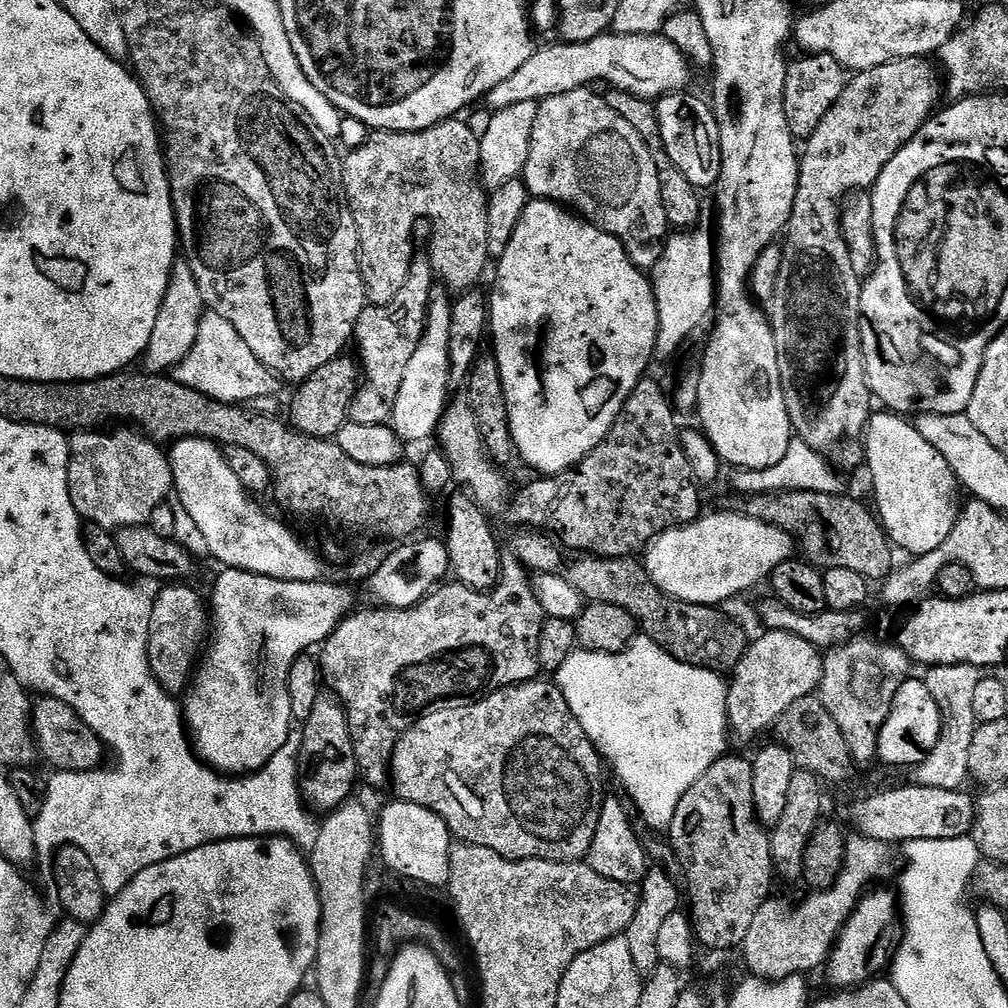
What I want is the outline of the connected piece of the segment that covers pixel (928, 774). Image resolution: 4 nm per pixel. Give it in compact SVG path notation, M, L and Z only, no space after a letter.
M955 664L954 666L938 666L937 668L928 668L923 673L922 679L926 690L934 694L934 702L938 702L938 710L942 718L942 734L938 738L938 746L930 750L930 754L921 764L915 765L914 776L915 783L922 786L934 786L942 790L954 790L955 788L963 789L964 783L969 783L968 766L970 764L970 746L974 746L974 734L977 730L976 719L974 718L973 695L978 686L982 675L981 669L970 666L969 664Z

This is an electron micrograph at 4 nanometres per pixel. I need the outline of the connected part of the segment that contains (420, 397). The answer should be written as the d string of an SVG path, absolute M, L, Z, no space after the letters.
M436 288L432 291L426 306L428 314L423 338L406 366L406 375L402 378L402 387L399 388L398 398L394 402L390 427L404 442L424 440L427 436L429 439L435 433L437 425L440 424L444 405L450 399L448 362L452 300L447 295L449 296L449 293L442 288Z

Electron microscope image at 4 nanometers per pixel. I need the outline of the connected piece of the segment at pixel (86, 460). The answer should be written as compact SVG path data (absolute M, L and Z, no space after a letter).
M128 426L115 430L93 430L78 432L71 437L72 461L70 462L70 498L76 512L87 523L97 524L109 530L148 524L158 505L167 501L172 487L172 465L165 449L154 440L149 440L143 432Z

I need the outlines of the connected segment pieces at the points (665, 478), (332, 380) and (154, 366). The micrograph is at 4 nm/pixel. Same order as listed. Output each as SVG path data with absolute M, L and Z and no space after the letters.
M651 378L640 380L600 445L575 468L559 472L557 476L532 478L536 480L511 497L506 516L520 524L516 526L551 534L565 549L573 548L576 554L604 558L635 557L666 530L692 524L702 514L700 488L681 448L680 428L674 416L673 405L669 397L664 396L663 386Z
M348 354L334 357L326 366L318 366L310 378L299 381L296 393L292 396L292 409L289 410L287 419L296 431L306 434L310 438L331 440L347 424L350 417L348 411L360 389L362 369L355 359Z
M177 259L172 265L172 277L168 279L168 289L158 310L158 322L154 322L154 334L150 334L148 349L142 357L143 371L148 374L168 374L175 370L190 354L205 313L202 290L198 290L194 270L190 270L187 260Z

